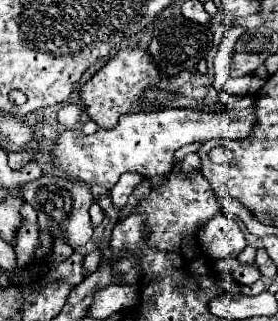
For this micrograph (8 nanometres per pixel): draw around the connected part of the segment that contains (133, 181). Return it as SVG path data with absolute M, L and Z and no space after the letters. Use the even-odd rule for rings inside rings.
M133 173L121 175L121 179L117 181L117 185L111 189L111 203L113 203L115 207L125 207L127 197L133 193L135 185L137 185L141 179L143 179L141 175L133 175Z

